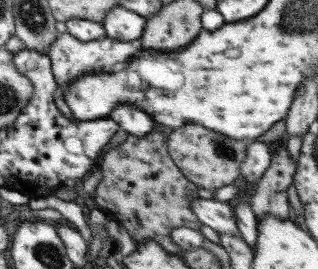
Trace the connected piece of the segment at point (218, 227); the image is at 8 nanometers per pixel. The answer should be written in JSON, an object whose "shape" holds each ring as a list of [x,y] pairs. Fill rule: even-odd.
{"shape":[[[198,198],[193,201],[193,210],[198,221],[218,234],[240,236],[228,202]]]}

